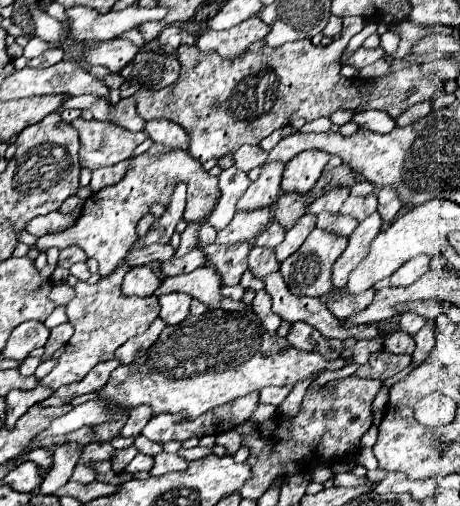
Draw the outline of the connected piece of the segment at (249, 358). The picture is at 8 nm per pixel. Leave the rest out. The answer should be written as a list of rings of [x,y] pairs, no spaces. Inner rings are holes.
[[[213,309],[199,317],[187,317],[183,323],[165,327],[147,355],[141,355],[131,365],[117,367],[97,399],[77,405],[67,415],[57,417],[49,429],[41,431],[31,441],[29,449],[17,455],[17,461],[25,461],[33,449],[41,447],[45,437],[69,435],[81,427],[95,427],[123,419],[139,405],[149,405],[153,415],[171,413],[183,419],[195,419],[213,407],[261,391],[267,385],[293,385],[315,371],[333,371],[345,365],[347,361],[341,357],[327,361],[319,353],[297,351],[287,343],[287,339],[269,335],[253,311],[229,313]],[[111,407],[117,407],[119,411],[111,413]]]

